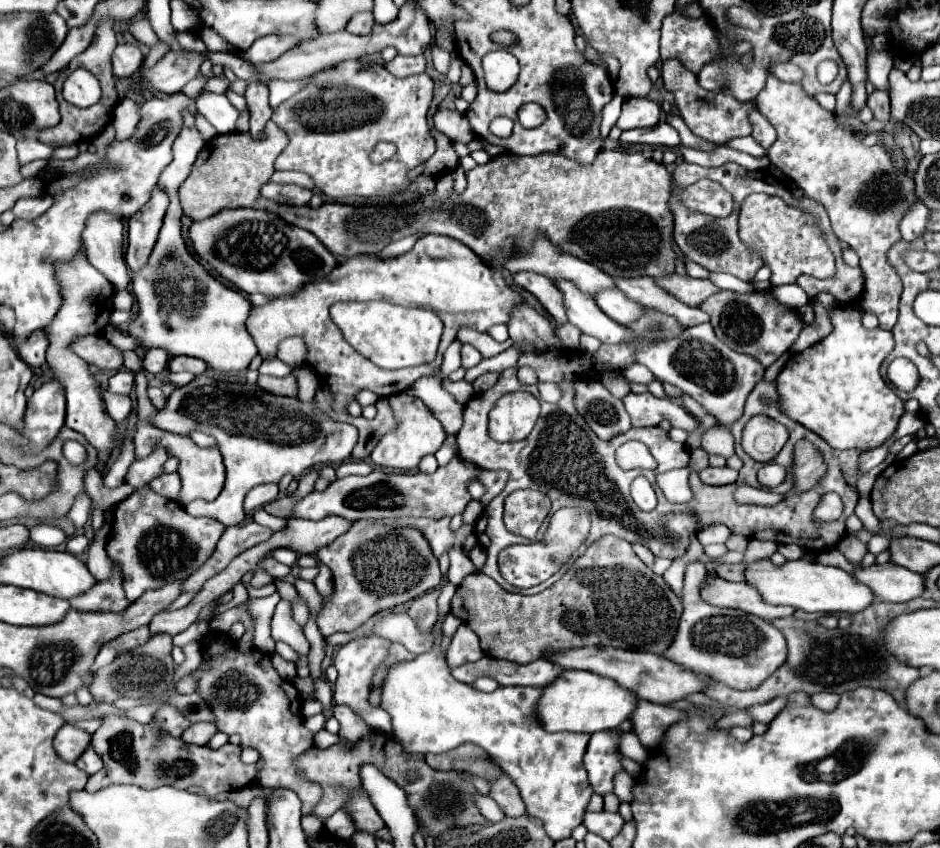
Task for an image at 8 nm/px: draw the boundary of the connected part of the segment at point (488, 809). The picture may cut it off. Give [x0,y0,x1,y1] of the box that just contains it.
[474,795,504,823]

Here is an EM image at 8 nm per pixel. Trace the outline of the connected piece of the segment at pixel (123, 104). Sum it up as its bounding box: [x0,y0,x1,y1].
[112,99,138,139]

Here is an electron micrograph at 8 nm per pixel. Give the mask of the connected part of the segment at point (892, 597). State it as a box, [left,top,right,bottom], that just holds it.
[852,563,924,603]

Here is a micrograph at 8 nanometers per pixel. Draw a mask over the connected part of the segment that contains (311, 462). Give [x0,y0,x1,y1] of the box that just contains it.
[150,375,358,525]

